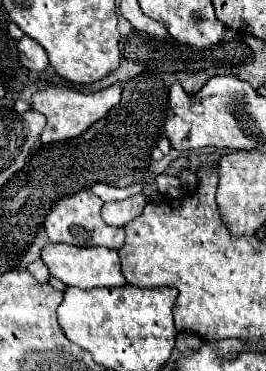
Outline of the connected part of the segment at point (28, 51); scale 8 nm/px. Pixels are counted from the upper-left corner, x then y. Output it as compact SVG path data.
M23 36L17 44L19 48L19 58L21 58L21 64L27 66L29 70L37 70L37 72L43 72L47 66L49 66L49 58L47 58L47 52L43 50L43 46L39 46L37 42L31 42L31 38Z

